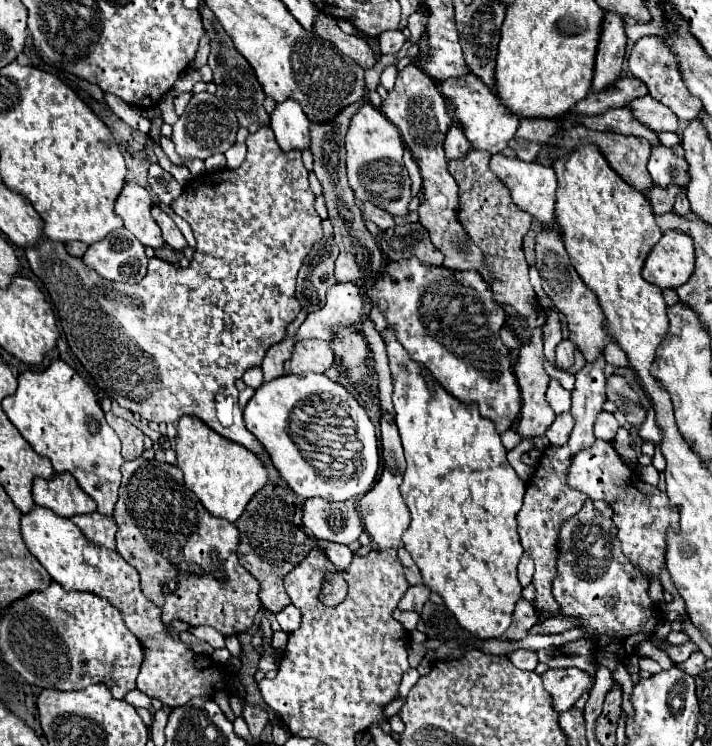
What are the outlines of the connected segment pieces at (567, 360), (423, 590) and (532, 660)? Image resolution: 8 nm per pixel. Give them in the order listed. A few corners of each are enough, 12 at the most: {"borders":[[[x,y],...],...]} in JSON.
{"borders":[[[563,339],[555,349],[555,365],[569,369],[575,363],[575,345]],[[413,585],[399,601],[399,609],[421,611],[431,591]],[[513,651],[509,659],[515,667],[533,671],[537,655],[533,651]]]}

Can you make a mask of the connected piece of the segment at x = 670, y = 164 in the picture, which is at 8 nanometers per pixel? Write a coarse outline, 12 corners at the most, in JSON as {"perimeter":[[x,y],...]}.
{"perimeter":[[653,147],[655,185],[689,185],[683,147]]}

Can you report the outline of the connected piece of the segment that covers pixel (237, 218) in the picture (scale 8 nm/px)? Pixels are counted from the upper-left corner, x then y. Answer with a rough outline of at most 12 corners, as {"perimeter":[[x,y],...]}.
{"perimeter":[[271,127],[171,203],[187,268],[25,249],[95,385],[263,457],[235,381],[323,239]]}

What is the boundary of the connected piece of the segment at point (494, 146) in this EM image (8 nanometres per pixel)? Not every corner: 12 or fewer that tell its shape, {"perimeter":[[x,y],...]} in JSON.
{"perimeter":[[473,73],[441,83],[473,149],[501,153],[519,119]]}

